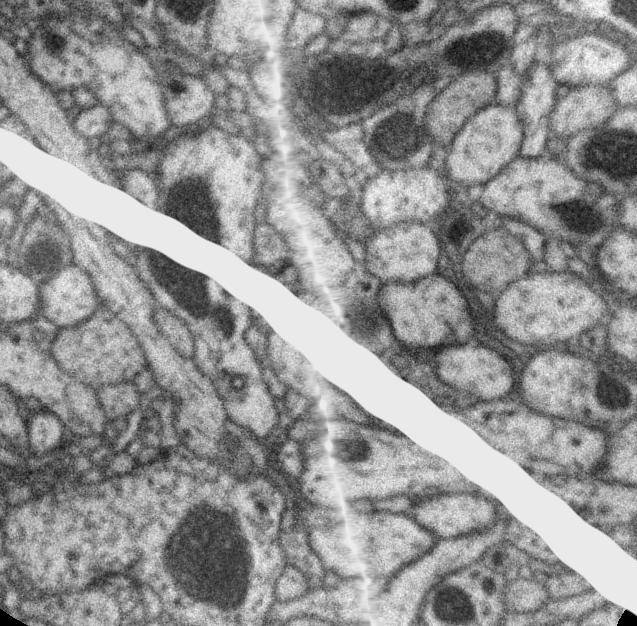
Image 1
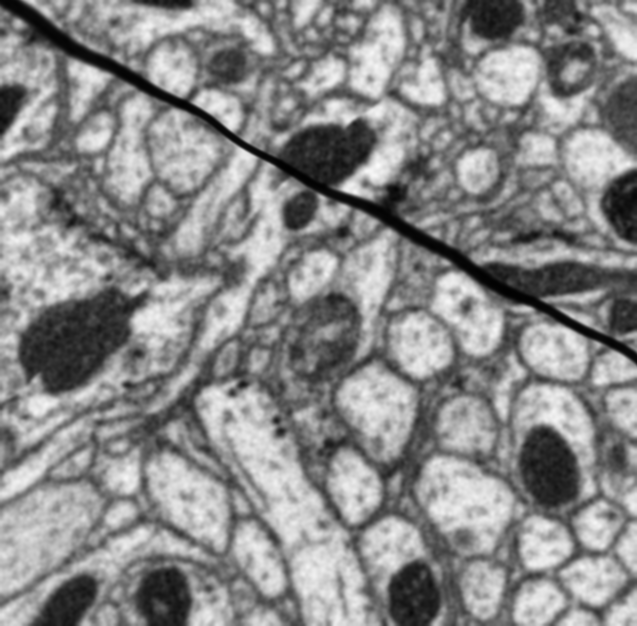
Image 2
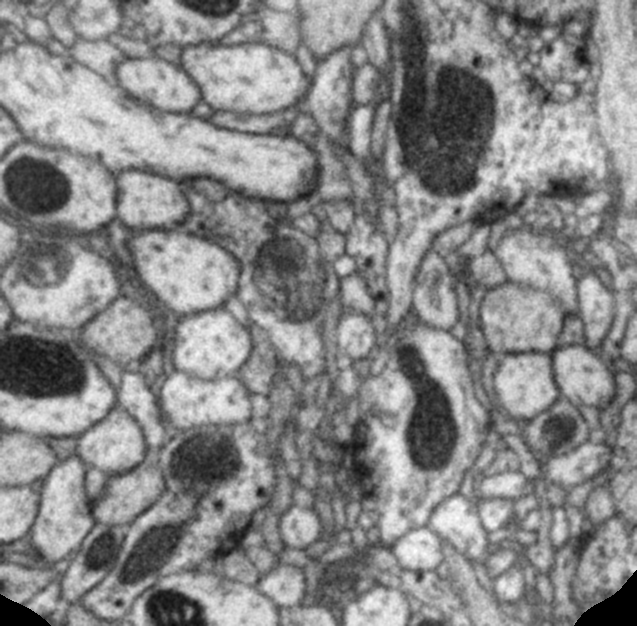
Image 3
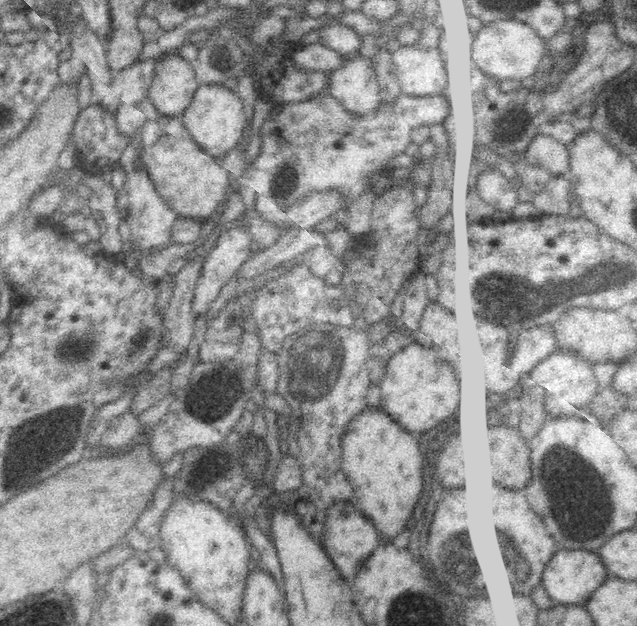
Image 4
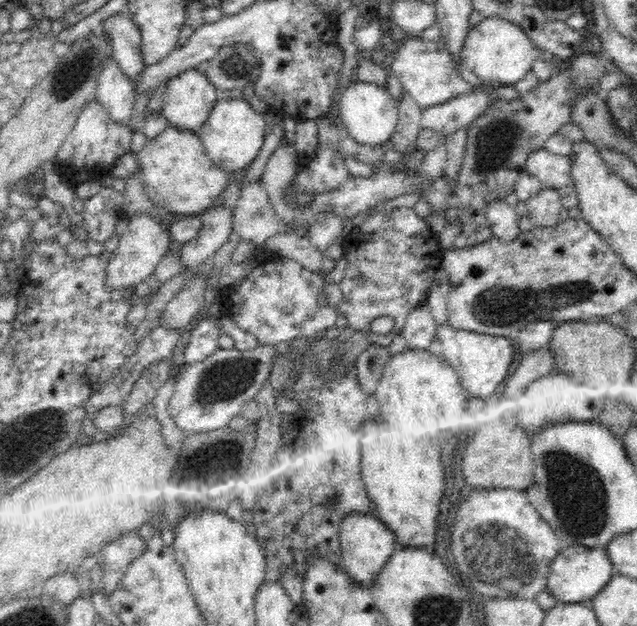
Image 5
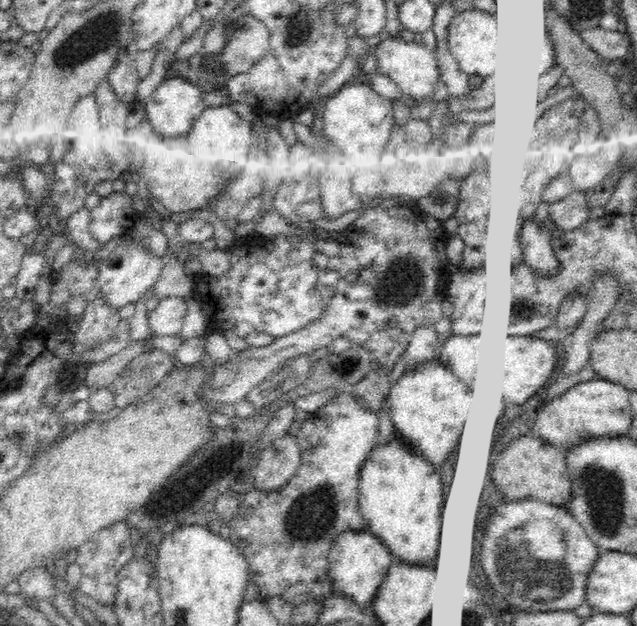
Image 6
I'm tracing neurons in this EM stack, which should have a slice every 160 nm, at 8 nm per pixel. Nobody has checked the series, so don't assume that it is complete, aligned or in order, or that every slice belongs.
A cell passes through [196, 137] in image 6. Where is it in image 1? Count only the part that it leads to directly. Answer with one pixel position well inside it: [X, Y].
[65, 299]

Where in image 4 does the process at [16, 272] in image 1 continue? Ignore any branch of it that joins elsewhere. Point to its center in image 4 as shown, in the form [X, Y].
[174, 83]

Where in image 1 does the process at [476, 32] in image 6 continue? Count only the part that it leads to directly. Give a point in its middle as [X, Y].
[241, 24]

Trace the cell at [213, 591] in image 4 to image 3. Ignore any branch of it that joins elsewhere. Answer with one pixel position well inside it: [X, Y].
[257, 79]

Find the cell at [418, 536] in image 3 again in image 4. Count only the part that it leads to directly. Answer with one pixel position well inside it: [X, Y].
[420, 72]

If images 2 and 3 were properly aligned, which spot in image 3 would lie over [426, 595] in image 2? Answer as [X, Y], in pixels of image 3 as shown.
[37, 190]

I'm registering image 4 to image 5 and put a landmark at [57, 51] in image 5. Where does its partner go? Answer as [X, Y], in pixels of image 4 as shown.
[67, 56]

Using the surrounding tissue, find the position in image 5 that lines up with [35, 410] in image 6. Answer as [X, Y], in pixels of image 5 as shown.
[39, 413]

